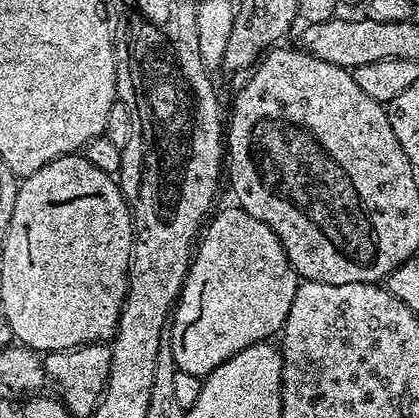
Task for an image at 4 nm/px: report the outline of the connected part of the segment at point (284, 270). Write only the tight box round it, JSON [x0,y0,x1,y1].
[168,204,300,376]

